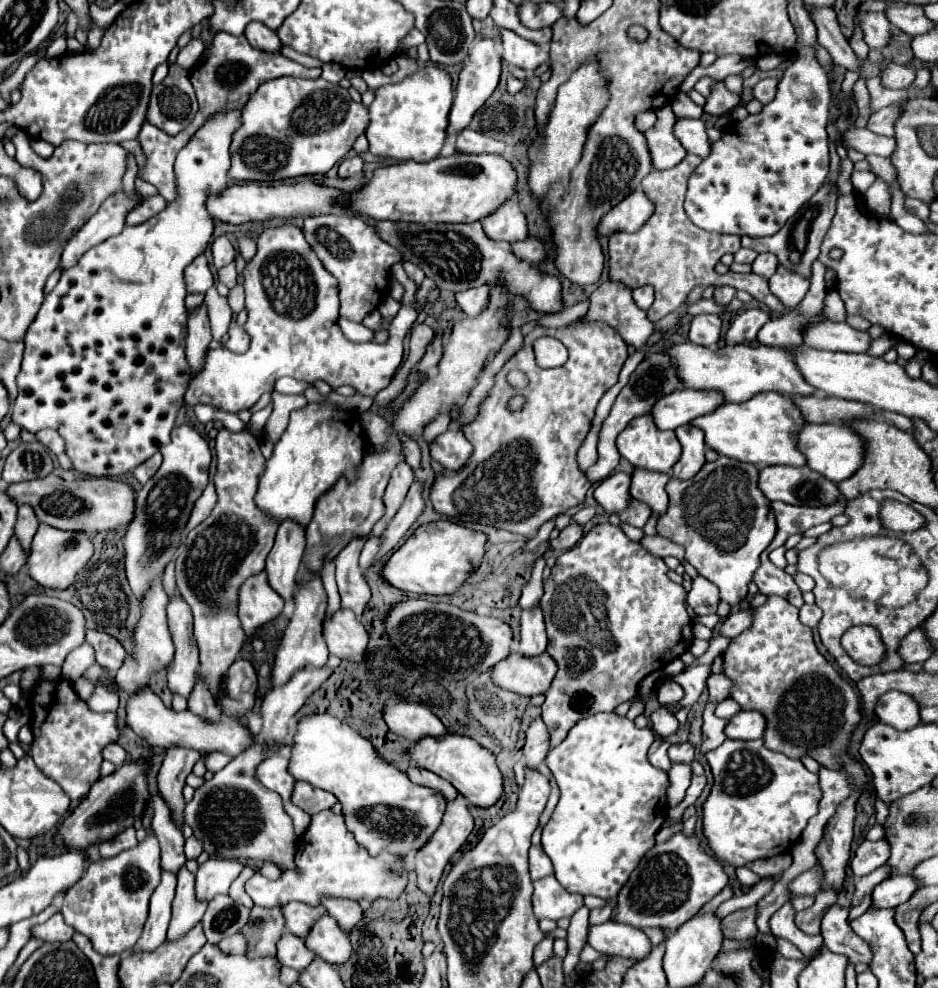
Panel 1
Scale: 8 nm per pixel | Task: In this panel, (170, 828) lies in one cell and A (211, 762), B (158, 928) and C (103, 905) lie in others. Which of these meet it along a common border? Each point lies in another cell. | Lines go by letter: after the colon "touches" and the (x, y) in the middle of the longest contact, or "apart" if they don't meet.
A: apart
B: touches (169, 871)
C: touches (158, 846)

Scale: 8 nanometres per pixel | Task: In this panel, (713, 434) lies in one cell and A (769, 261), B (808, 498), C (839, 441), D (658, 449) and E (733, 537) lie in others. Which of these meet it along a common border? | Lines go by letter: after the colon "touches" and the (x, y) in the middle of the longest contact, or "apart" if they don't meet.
A: apart
B: touches (782, 464)
C: touches (796, 447)
D: apart
E: touches (739, 460)

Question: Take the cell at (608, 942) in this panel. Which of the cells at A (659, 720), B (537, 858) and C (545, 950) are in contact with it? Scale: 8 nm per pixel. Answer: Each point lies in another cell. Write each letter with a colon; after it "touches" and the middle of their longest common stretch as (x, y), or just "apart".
A: apart
B: apart
C: apart

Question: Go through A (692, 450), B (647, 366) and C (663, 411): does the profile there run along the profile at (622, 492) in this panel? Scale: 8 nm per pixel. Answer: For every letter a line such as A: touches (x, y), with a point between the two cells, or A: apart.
A: apart
B: touches (604, 478)
C: apart

